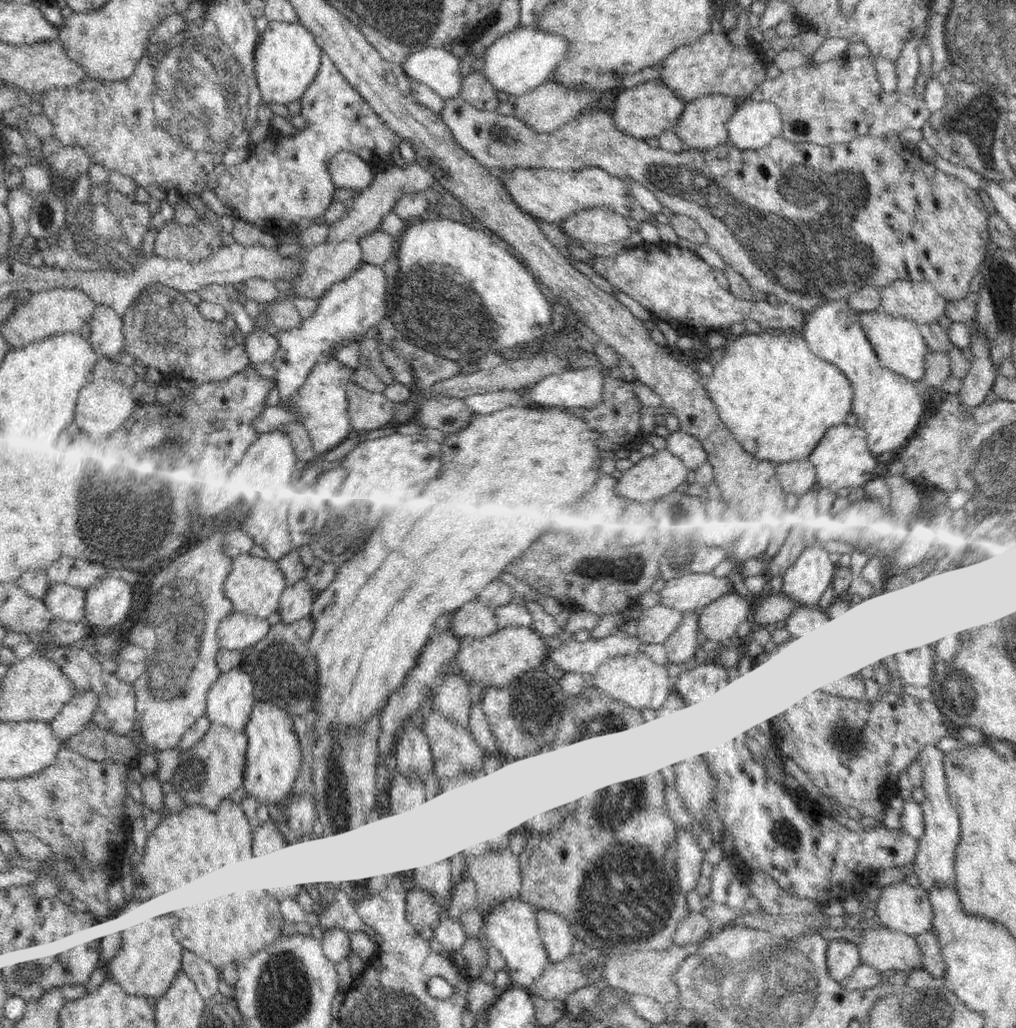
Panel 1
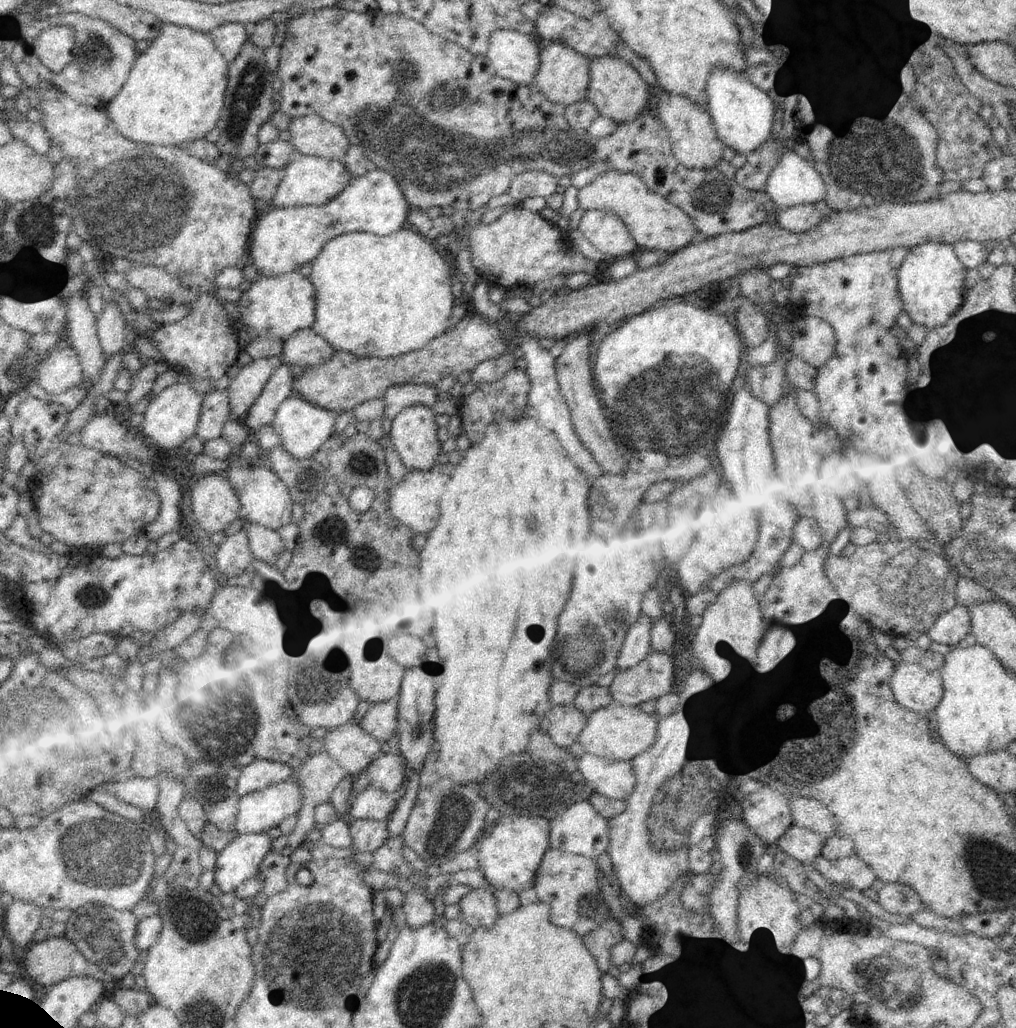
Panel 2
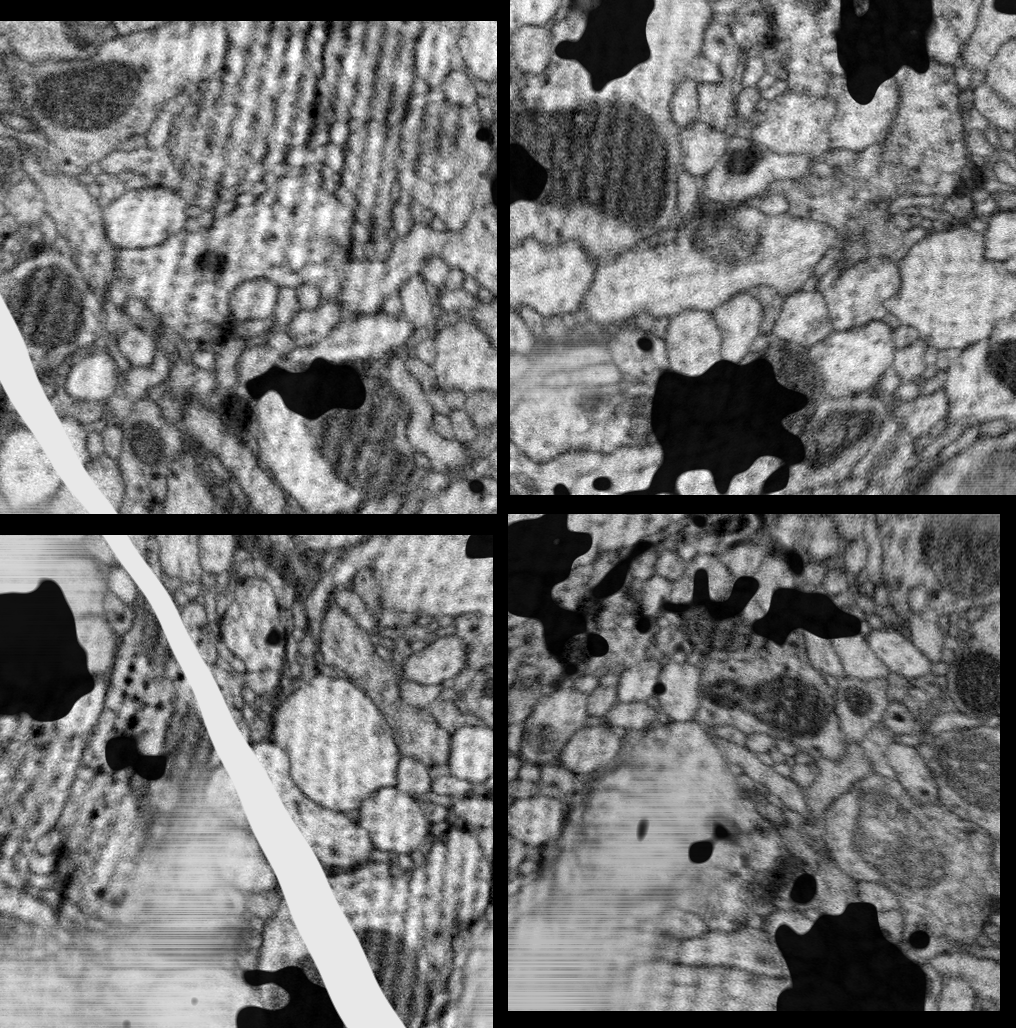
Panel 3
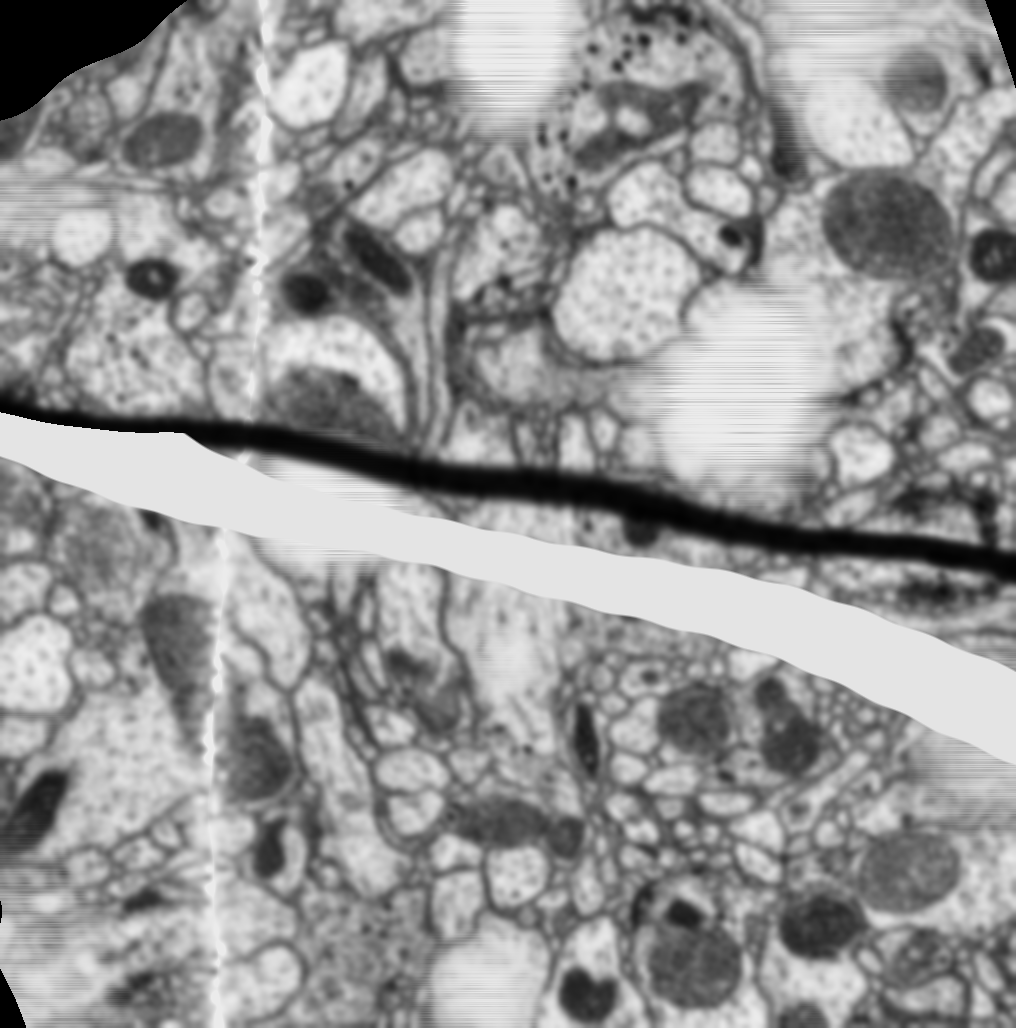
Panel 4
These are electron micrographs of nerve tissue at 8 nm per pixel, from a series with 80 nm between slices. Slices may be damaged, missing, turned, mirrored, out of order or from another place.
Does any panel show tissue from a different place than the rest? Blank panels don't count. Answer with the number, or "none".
none

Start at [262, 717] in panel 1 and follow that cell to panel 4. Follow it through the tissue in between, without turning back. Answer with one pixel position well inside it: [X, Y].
[518, 875]

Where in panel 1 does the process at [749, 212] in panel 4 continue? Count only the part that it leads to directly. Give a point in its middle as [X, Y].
[900, 345]

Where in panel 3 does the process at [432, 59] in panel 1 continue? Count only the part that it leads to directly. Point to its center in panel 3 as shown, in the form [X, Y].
[94, 378]

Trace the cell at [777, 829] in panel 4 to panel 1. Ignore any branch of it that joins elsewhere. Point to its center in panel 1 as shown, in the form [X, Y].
[512, 930]

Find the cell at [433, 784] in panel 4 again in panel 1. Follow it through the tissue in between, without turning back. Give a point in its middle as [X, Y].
[255, 586]

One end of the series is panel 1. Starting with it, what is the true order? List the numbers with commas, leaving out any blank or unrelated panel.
1, 2, 3, 4

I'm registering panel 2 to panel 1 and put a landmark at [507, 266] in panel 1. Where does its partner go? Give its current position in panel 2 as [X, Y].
[656, 322]

